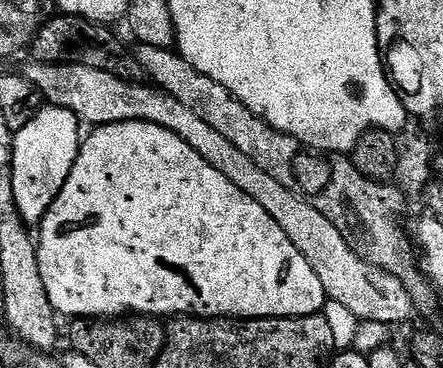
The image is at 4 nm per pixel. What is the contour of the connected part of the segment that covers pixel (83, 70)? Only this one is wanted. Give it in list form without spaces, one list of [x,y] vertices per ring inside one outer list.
[[[36,60],[30,64],[21,69],[21,73],[39,90],[40,98],[47,105],[73,111],[73,115],[77,115],[84,126],[144,121],[165,127],[173,131],[173,135],[185,139],[185,143],[189,143],[189,147],[193,147],[193,151],[197,151],[197,155],[201,155],[209,167],[217,167],[217,171],[221,171],[221,175],[225,175],[233,187],[245,191],[249,199],[261,203],[261,207],[265,207],[265,211],[277,219],[277,227],[289,235],[293,247],[297,247],[297,251],[309,259],[309,267],[317,271],[317,279],[321,279],[321,287],[325,287],[328,301],[341,303],[341,307],[353,311],[353,315],[357,315],[360,321],[385,323],[392,327],[398,327],[402,321],[414,315],[417,302],[402,279],[393,276],[380,265],[359,257],[345,235],[341,235],[341,231],[337,231],[337,227],[333,227],[333,223],[329,223],[327,216],[317,211],[317,207],[289,191],[289,187],[281,187],[281,183],[277,183],[269,171],[261,171],[261,167],[257,167],[257,163],[253,163],[245,151],[233,147],[233,143],[229,143],[221,131],[209,127],[205,119],[189,111],[189,107],[177,103],[173,95],[150,83],[138,85],[127,77],[109,75],[109,71],[97,71],[97,67],[88,65],[54,65]]]

